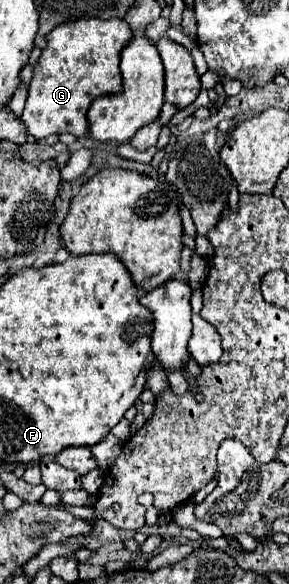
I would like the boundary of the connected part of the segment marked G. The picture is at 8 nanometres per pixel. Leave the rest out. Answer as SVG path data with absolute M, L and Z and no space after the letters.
M79 19L57 25L47 37L47 45L33 69L33 79L23 109L23 123L35 139L53 133L87 135L87 109L93 99L105 93L121 93L123 79L119 73L119 53L131 39L125 19Z

